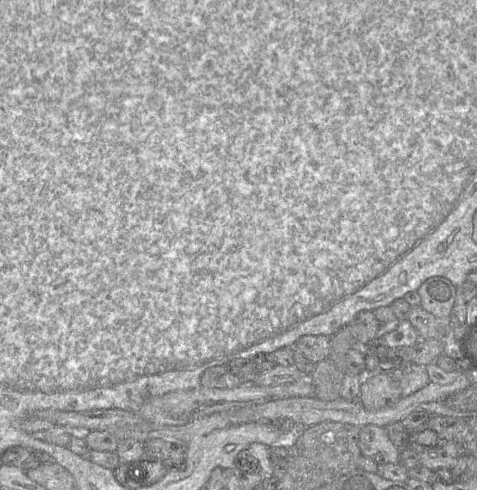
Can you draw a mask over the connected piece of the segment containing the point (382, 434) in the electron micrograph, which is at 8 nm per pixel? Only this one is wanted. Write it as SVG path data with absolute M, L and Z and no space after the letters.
M365 425L360 427L358 447L361 455L379 464L398 464L399 452L392 444L385 427Z

